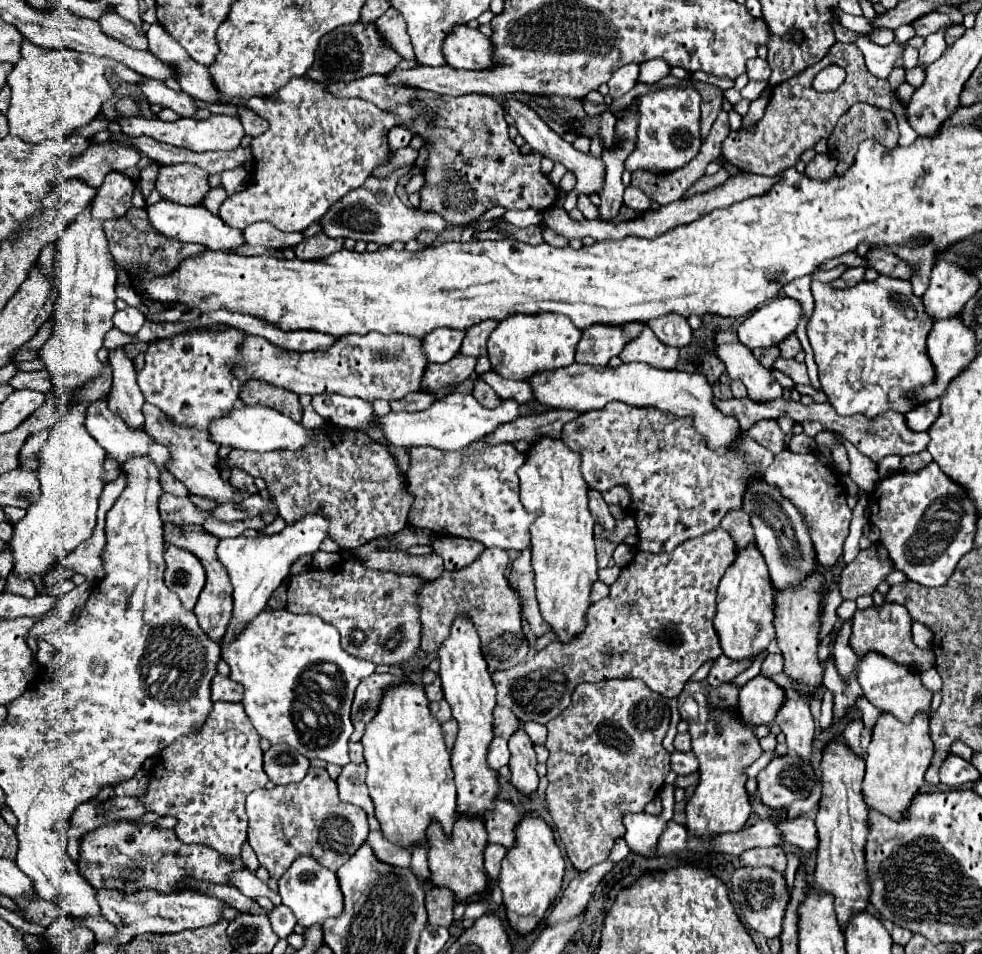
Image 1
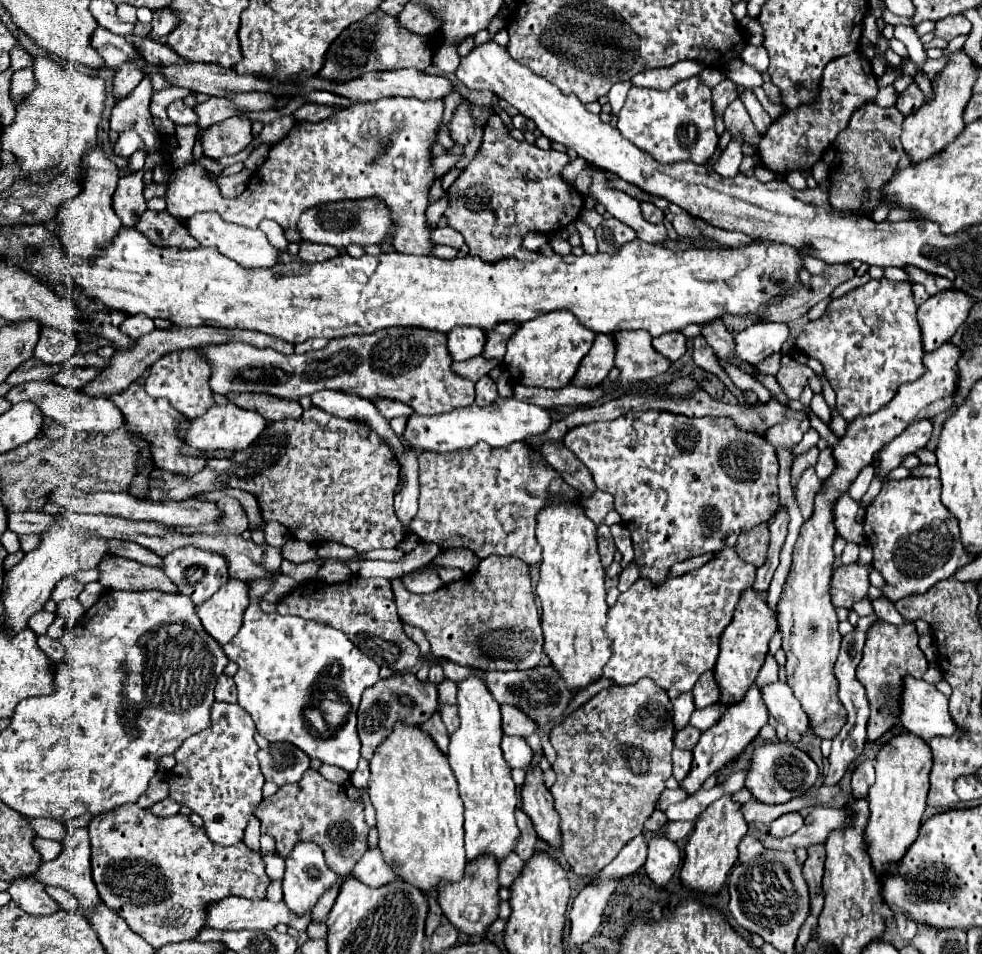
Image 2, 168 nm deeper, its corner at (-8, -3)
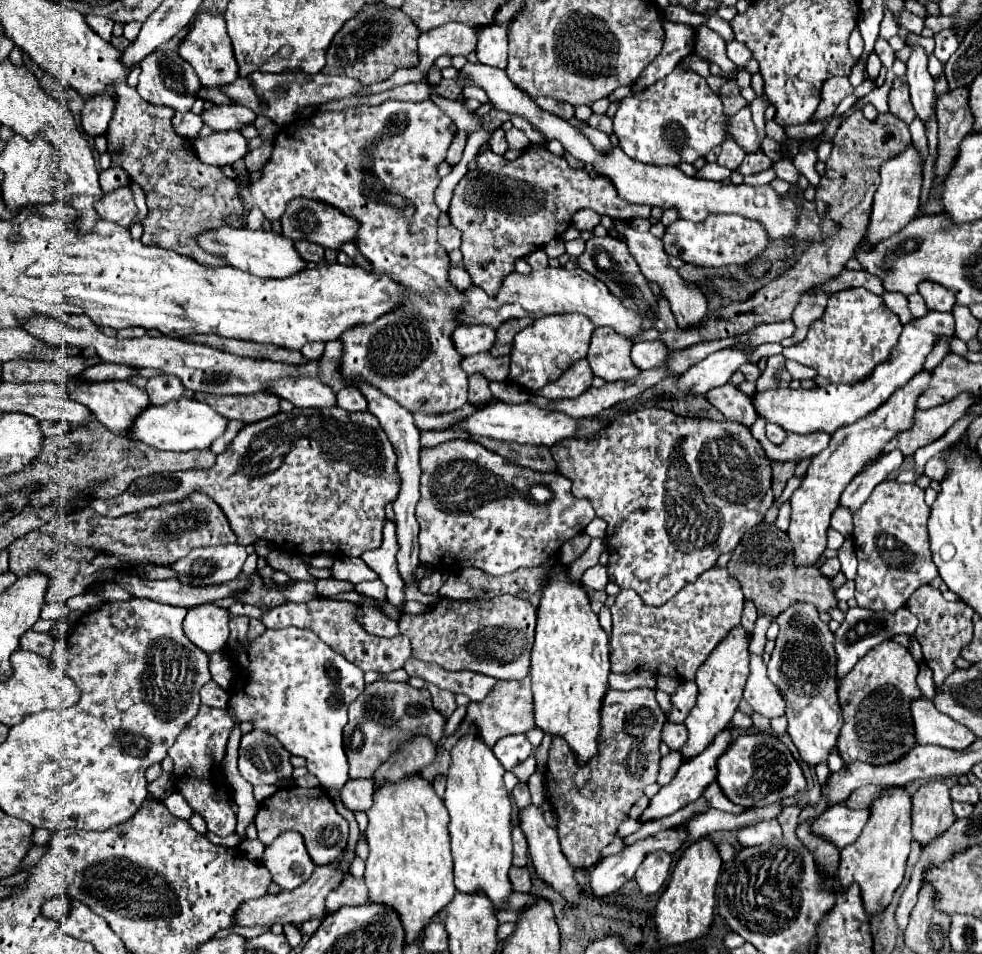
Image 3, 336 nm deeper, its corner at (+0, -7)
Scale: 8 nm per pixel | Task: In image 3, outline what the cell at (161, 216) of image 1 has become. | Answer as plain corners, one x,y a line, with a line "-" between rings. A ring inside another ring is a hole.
219,227
219,229
205,229
195,237
197,245
205,249
207,253
221,255
231,267
241,269
245,273
257,275
257,277
289,277
307,267
307,263
299,257
299,253
293,247
293,241
281,235
275,235
273,231
251,231
251,229
233,229
233,227

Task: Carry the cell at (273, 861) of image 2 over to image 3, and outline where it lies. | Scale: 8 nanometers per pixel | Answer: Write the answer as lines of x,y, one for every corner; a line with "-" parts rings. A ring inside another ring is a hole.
245,839
245,841
241,841
241,851
253,861
253,863
259,863
261,859
263,859
263,851
265,851
265,845
259,841
259,839
255,839
255,841
251,841
251,839

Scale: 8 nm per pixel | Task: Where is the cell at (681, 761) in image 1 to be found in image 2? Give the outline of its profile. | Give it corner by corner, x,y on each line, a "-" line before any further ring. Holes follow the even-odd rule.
673,749
673,777
677,781
681,781
689,769
691,769
691,751
683,751
683,749

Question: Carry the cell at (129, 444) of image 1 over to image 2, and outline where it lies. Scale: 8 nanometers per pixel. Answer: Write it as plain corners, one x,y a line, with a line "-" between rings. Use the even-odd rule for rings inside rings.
29,381
11,387
11,391
5,395
9,403
19,403
19,401
33,401
47,419
63,423
71,433
95,433
95,431
117,431
123,427
123,417
119,409
109,401
107,397
87,397
75,389
55,385
53,381

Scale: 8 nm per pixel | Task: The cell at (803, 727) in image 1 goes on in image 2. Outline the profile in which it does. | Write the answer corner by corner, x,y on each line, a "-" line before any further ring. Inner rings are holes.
775,681
761,687
761,697
767,705
769,715
773,715
779,723
789,729
797,729
799,733
809,733
809,719
791,687
785,681

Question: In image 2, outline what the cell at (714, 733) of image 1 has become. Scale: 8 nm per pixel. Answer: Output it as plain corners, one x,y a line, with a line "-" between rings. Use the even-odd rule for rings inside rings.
725,795
719,801
711,803
697,819
695,831
691,833
685,845
685,861
679,873
685,889
703,895
717,895
719,889
723,887
729,869
737,863
737,845
741,837
747,833
747,825
745,819
741,817
739,807
741,803
735,803
731,801
731,795

